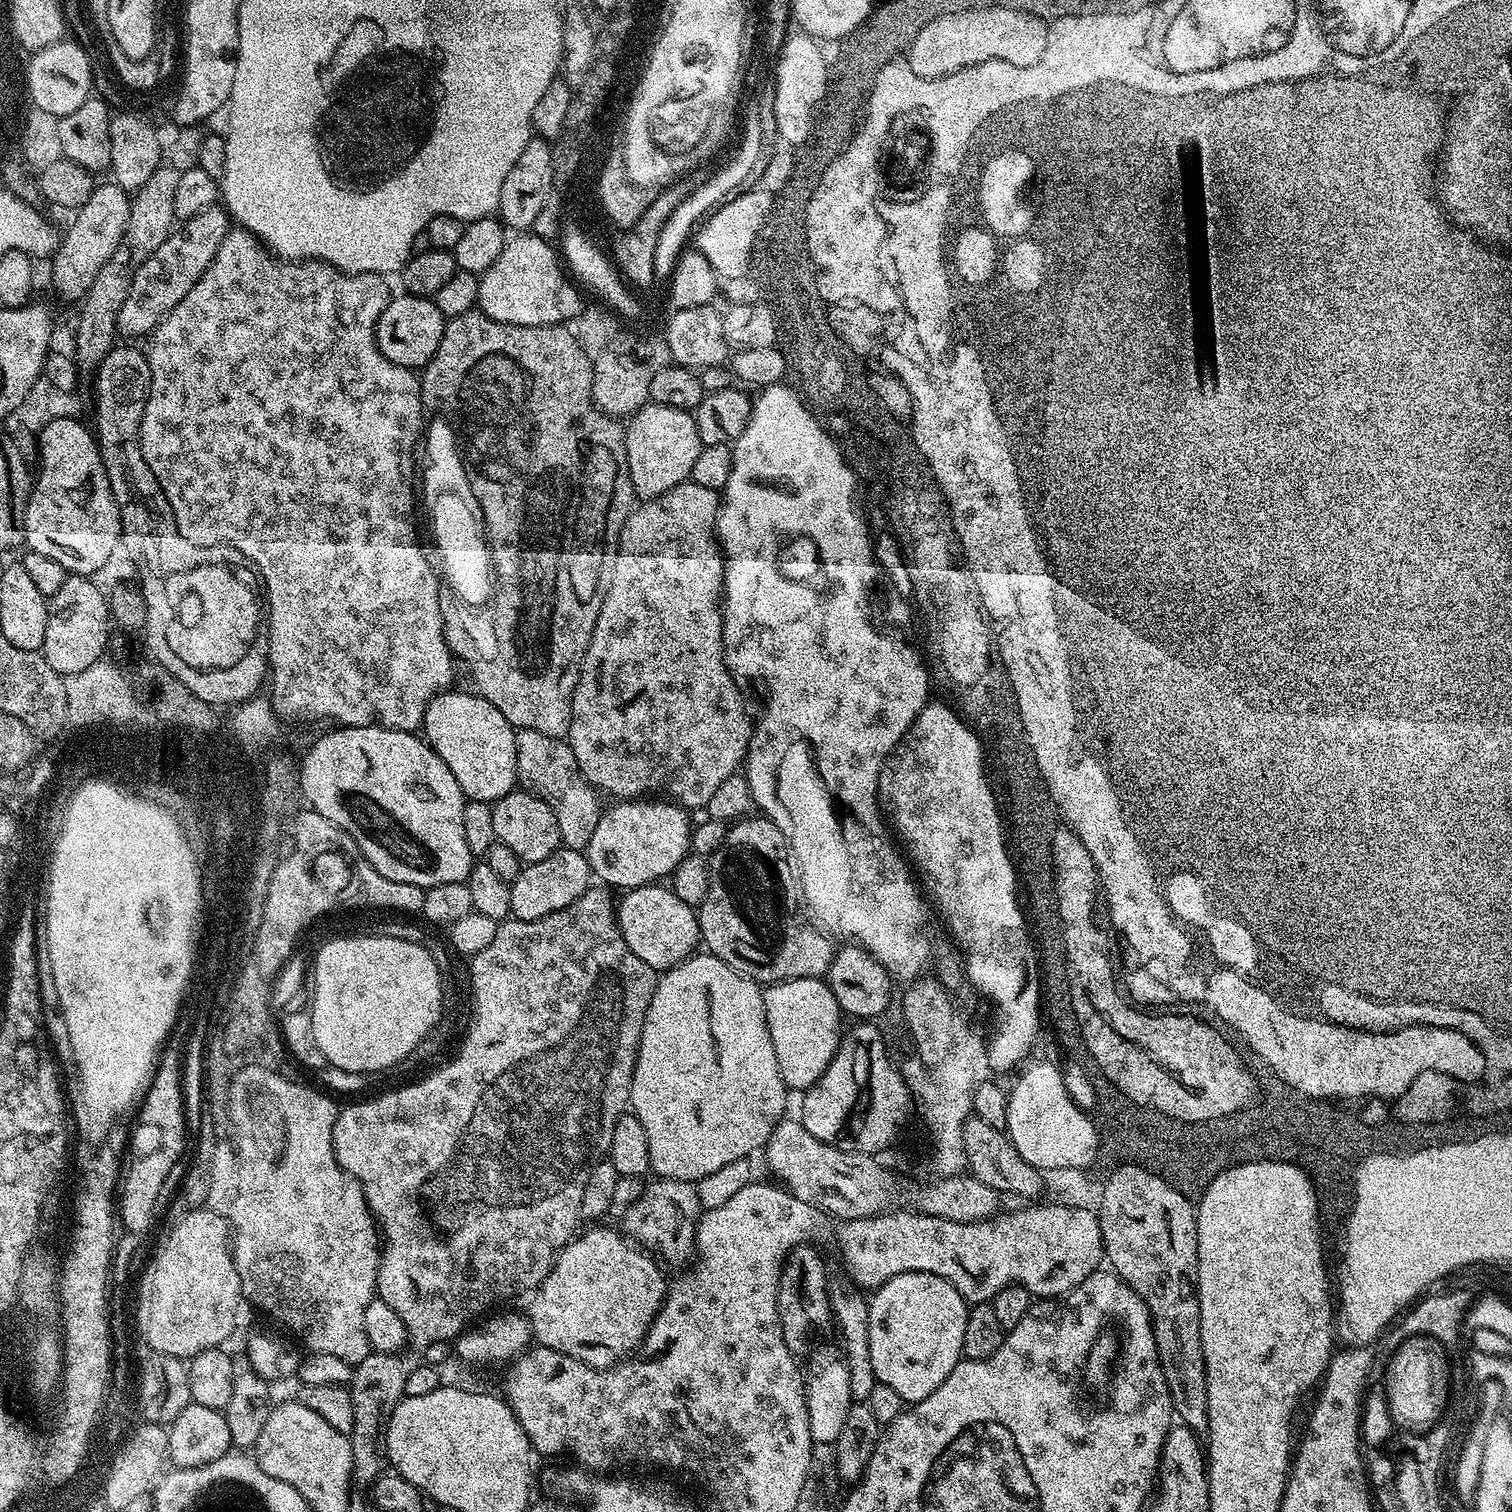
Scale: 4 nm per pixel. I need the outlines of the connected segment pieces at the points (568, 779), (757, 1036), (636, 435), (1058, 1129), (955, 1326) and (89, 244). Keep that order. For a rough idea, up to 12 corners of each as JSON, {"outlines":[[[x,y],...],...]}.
{"outlines":[[[519,729],[516,778],[584,852],[602,803],[567,739]],[[657,979],[631,1111],[661,1180],[748,1160],[789,1089],[761,985]],[[647,403],[624,433],[641,501],[685,483],[702,443],[689,409]],[[1038,1062],[1008,1092],[1006,1135],[1030,1166],[1087,1169],[1092,1117],[1040,1094]],[[898,1274],[868,1321],[876,1383],[908,1404],[964,1355],[948,1280]],[[97,183],[51,257],[52,284],[79,302],[114,254],[132,205]]]}

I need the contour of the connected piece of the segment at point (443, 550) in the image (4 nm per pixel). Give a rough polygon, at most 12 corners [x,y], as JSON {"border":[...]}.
{"border":[[442,491],[430,504],[444,572],[461,601],[484,604],[487,557],[473,512]]}

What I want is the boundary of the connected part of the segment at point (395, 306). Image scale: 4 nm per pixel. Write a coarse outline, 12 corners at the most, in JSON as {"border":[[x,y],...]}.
{"border":[[435,299],[385,303],[376,345],[403,368],[436,356],[446,317]]}

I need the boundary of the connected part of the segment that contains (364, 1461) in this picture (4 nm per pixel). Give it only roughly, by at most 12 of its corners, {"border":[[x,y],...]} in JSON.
{"border":[[408,1354],[354,1365],[352,1470],[371,1485],[388,1463],[384,1435],[404,1399]]}

